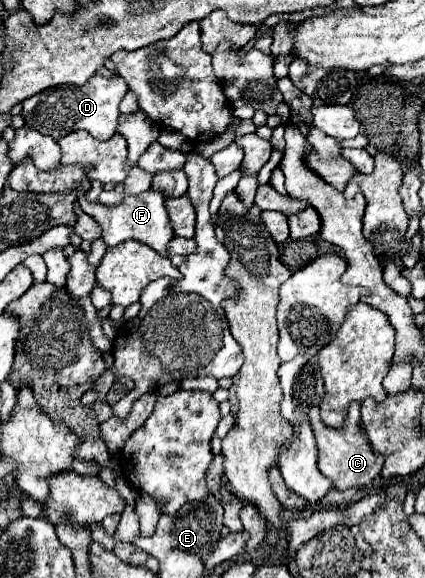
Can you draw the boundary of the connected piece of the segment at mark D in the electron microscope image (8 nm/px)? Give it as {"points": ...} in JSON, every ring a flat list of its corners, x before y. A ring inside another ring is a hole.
{"points":[[95,73,83,87,51,87,43,93,37,93,35,97,23,101,23,119,27,127,37,129,43,135,53,137,55,141,61,139,67,133,85,129,95,139,109,139,117,131,117,119,119,119,119,103,127,93,127,85,121,77,107,79,99,73]]}

